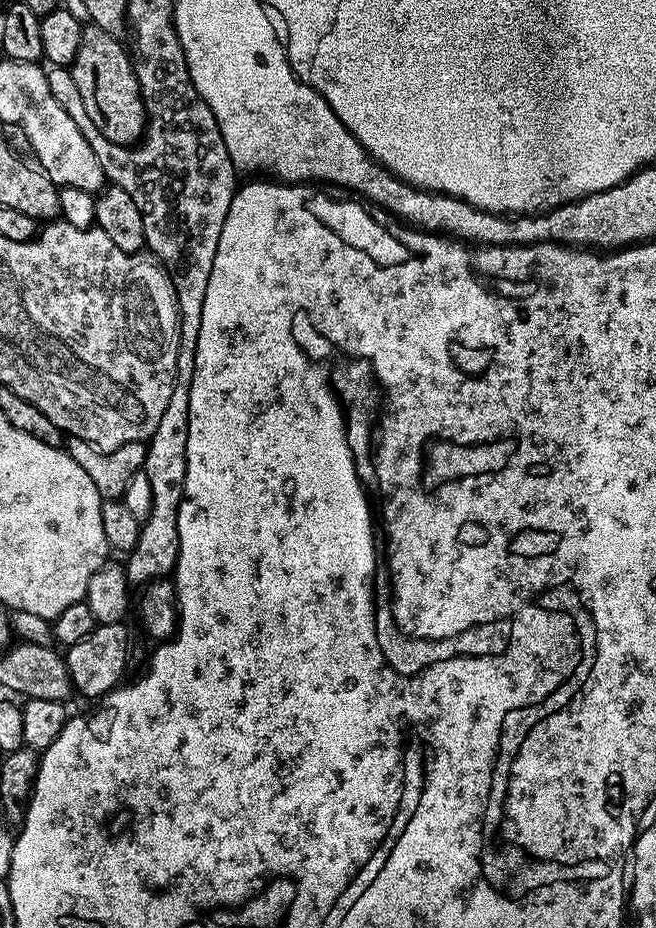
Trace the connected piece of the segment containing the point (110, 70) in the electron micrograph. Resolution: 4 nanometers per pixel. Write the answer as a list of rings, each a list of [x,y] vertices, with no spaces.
[[[85,23],[82,42],[78,46],[78,54],[71,62],[70,71],[74,86],[78,86],[78,94],[86,106],[86,114],[90,114],[94,126],[98,126],[98,130],[102,130],[110,142],[132,146],[144,134],[144,99],[129,49],[125,45],[123,48],[120,43],[117,37],[106,34],[106,30],[97,24]]]

